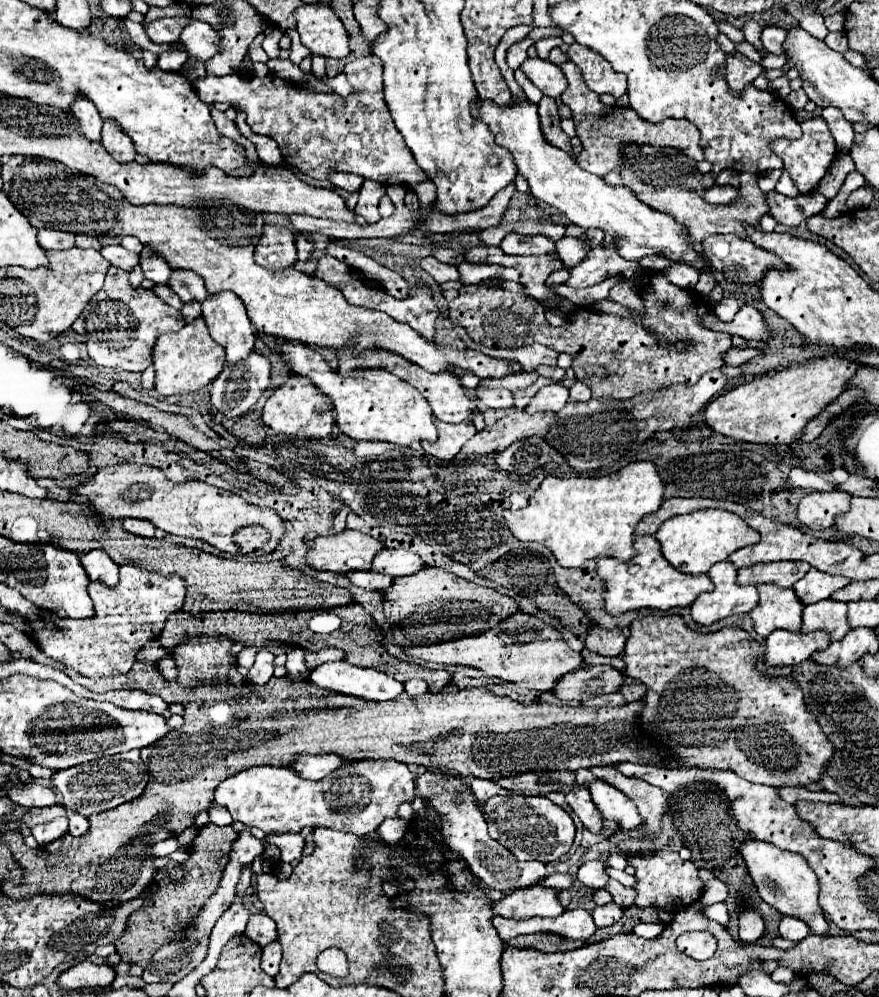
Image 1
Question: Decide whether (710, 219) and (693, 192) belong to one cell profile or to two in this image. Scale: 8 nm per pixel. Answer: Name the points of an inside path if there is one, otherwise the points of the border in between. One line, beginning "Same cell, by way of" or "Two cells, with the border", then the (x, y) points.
Same cell, by way of (703, 206)

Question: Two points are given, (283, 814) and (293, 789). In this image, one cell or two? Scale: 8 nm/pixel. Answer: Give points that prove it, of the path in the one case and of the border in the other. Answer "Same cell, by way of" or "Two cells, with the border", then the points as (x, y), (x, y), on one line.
Same cell, by way of (290, 801)

